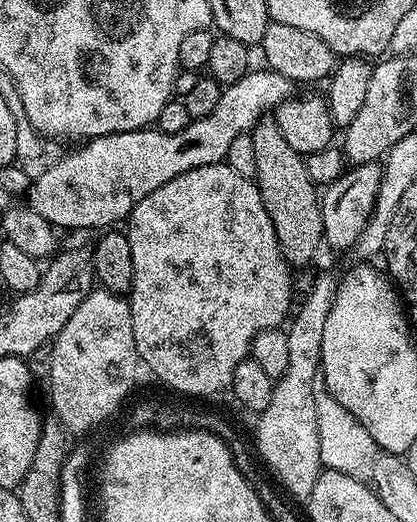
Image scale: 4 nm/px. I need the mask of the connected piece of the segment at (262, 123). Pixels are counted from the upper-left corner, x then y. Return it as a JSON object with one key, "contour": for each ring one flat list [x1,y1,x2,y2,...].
{"contour":[[275,114,261,115,250,134,254,141,254,182,260,189,262,205,266,205,266,213,274,225,280,252,293,268,304,267,324,243,317,184,310,181,310,173,304,164,305,156,290,149,286,137,282,137]]}

